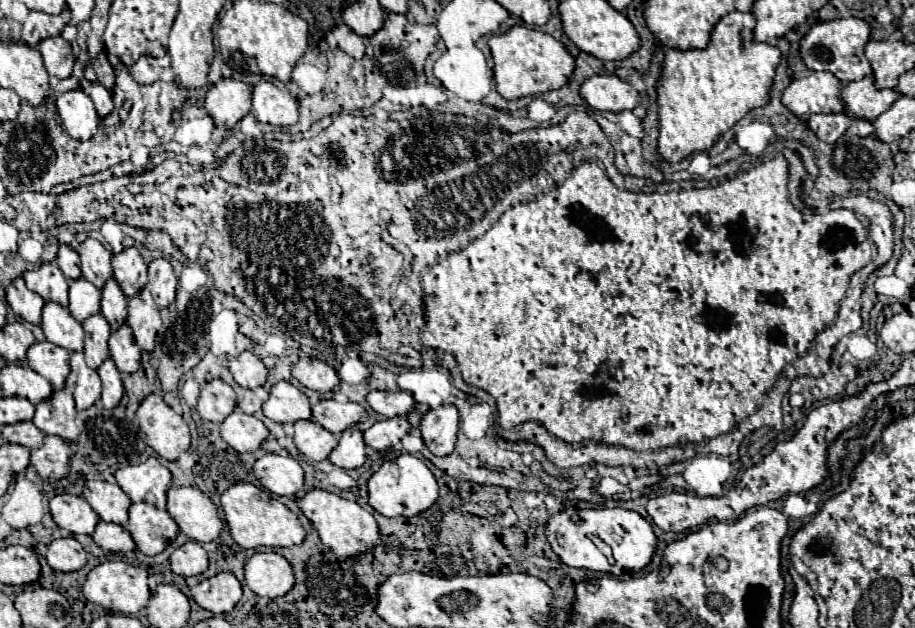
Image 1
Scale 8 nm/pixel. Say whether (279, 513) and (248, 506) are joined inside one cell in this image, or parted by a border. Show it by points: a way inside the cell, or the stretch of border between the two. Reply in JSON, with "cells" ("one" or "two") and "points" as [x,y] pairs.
{"cells":"one","points":[[264,505]]}

